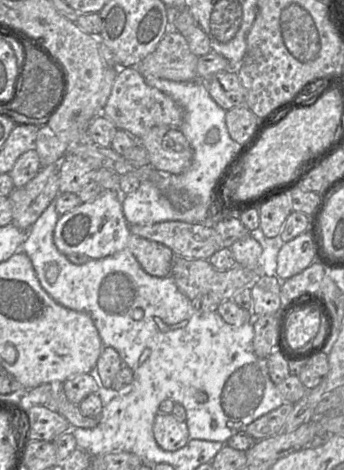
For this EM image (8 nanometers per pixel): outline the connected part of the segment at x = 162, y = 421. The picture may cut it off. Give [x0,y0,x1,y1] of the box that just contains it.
[153,414,190,452]

